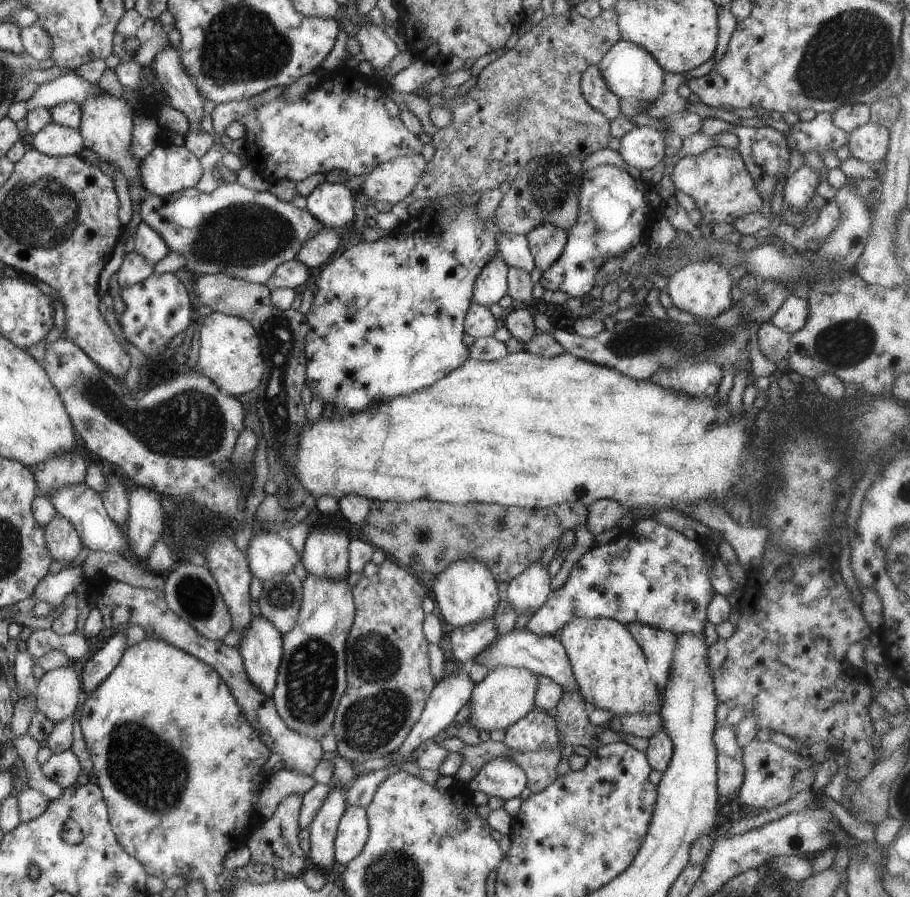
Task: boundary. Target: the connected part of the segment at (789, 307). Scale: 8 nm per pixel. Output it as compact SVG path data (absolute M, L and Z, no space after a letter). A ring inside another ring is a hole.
M788 296L784 304L771 316L769 322L792 335L806 324L809 312L807 300L797 296Z

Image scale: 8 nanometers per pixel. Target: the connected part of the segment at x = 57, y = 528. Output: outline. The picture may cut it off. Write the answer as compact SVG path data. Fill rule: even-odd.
M56 514L50 522L44 525L45 539L52 554L52 560L60 560L70 564L82 550L83 542L80 539L74 524L60 514Z

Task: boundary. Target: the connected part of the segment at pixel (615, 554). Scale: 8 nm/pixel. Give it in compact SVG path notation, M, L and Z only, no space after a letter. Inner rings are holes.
M652 518L637 521L611 542L587 550L572 568L568 580L561 588L550 592L548 600L530 618L525 628L538 636L555 636L569 620L582 617L612 619L625 625L642 622L664 632L668 630L674 635L684 632L703 634L707 606L715 593L708 572L710 568L706 562L703 541L687 538L683 533Z

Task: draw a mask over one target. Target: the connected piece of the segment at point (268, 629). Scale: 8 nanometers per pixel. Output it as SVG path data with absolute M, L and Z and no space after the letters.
M266 616L252 618L238 646L250 682L266 697L276 686L282 662L282 633Z

